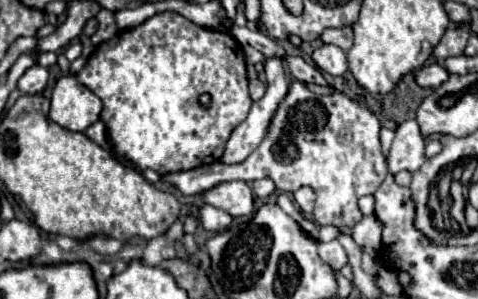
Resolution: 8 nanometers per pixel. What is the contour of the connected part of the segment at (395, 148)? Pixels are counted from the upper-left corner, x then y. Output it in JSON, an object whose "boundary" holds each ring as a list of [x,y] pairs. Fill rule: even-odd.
{"boundary":[[[405,120],[395,132],[395,140],[387,158],[387,168],[391,174],[399,170],[415,172],[425,162],[425,140],[419,130],[417,120]]]}

